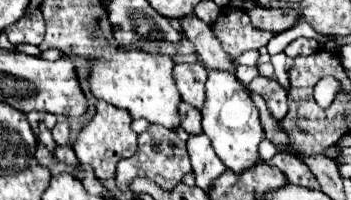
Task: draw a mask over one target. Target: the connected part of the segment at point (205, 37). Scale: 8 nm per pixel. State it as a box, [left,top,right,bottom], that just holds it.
[179,16,235,72]

